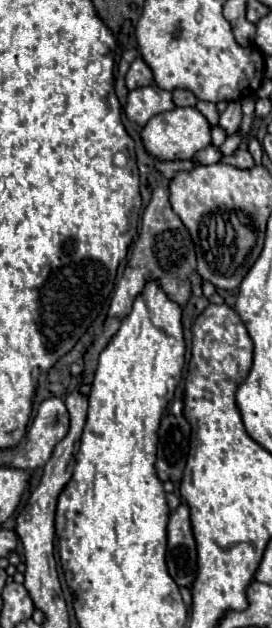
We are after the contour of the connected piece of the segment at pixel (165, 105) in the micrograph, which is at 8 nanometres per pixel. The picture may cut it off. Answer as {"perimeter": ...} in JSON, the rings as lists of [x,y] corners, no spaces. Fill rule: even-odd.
{"perimeter":[[[143,86],[143,88],[129,92],[125,114],[129,120],[137,122],[139,126],[145,126],[153,116],[157,116],[161,112],[169,112],[173,108],[175,108],[175,104],[173,104],[171,92],[159,90],[157,86],[155,88]]]}

